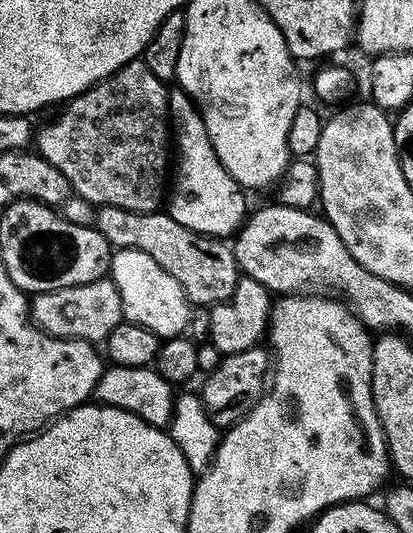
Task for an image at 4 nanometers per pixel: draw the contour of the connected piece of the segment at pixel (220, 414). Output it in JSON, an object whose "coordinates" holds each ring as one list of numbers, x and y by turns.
{"coordinates":[[266,346,241,349,241,353,233,353,220,358,217,369,206,372,201,400,209,421,218,429,226,429,238,423,248,415,259,403,269,383,269,372,273,367,273,359]]}

